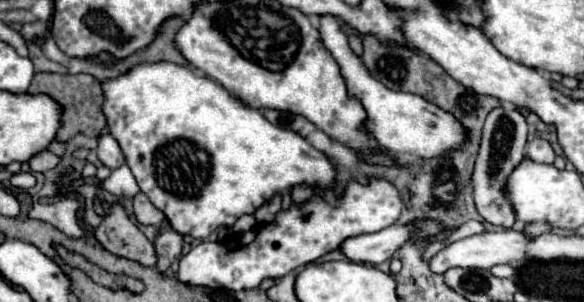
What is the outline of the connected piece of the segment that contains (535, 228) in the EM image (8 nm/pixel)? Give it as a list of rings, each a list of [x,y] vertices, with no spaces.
[[[538,221],[538,223],[526,223],[524,229],[522,229],[522,233],[524,233],[526,239],[536,239],[536,237],[540,237],[544,233],[552,233],[552,231],[554,231],[554,225],[542,223],[542,221]]]

